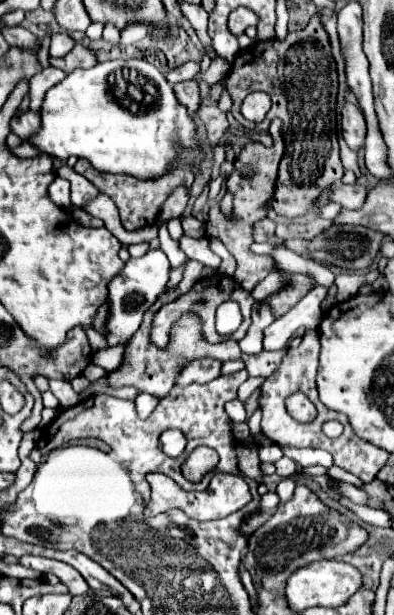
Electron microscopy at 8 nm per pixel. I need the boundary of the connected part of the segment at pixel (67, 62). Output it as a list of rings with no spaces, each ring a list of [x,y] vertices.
[[[75,45],[63,59],[51,59],[51,65],[69,73],[69,71],[75,71],[79,67],[93,67],[97,61],[95,61],[95,55],[83,47],[83,45]]]

